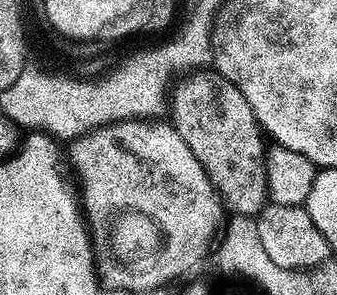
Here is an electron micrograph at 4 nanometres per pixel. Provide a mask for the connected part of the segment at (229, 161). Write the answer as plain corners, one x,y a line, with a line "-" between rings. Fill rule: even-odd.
193,70
182,75
172,85
171,95
167,100
167,112
173,115
171,123
179,138
183,138
187,146
191,146
191,152
199,158
199,162
212,178
214,187
220,192
228,207
238,216
256,217
257,213
265,207
269,196
269,180
265,177
266,137
241,91
215,70
208,71

